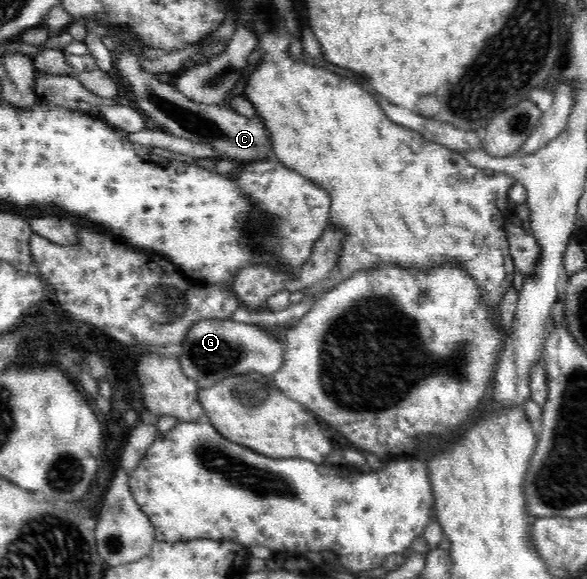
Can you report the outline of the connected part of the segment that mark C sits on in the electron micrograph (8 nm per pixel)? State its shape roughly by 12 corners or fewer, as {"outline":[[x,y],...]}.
{"outline":[[134,52],[116,70],[152,125],[210,143],[220,159],[278,161],[260,120],[192,102],[144,71]]}

